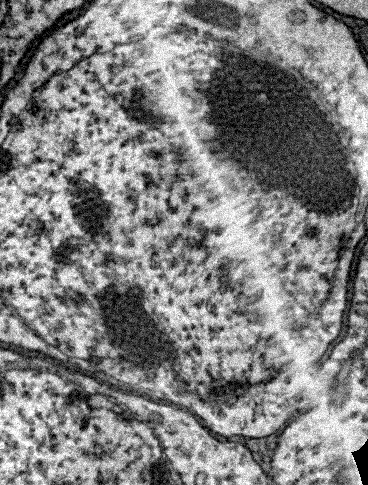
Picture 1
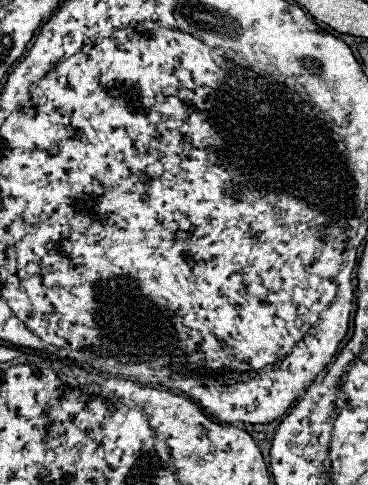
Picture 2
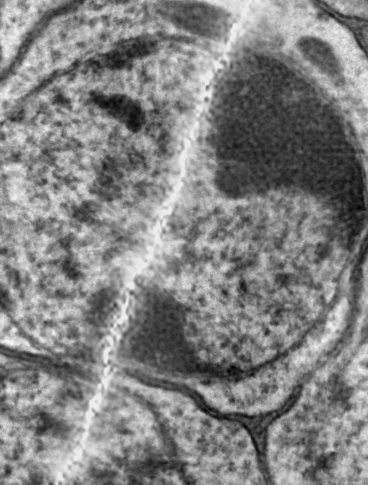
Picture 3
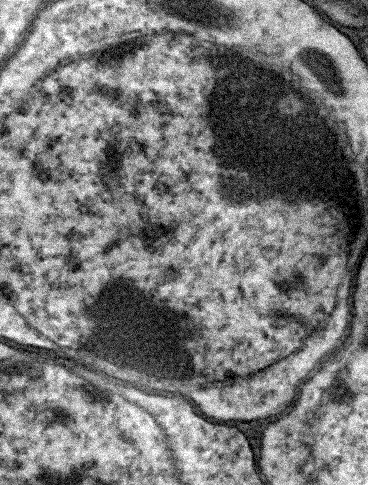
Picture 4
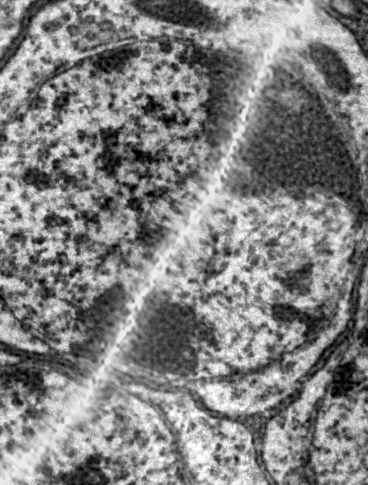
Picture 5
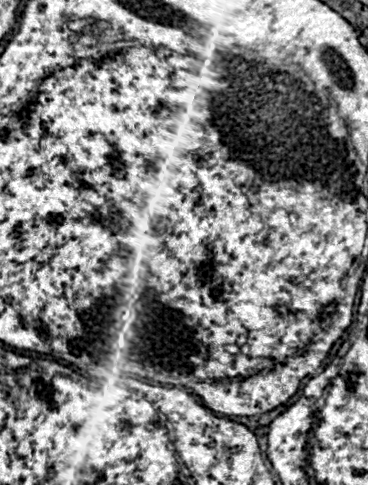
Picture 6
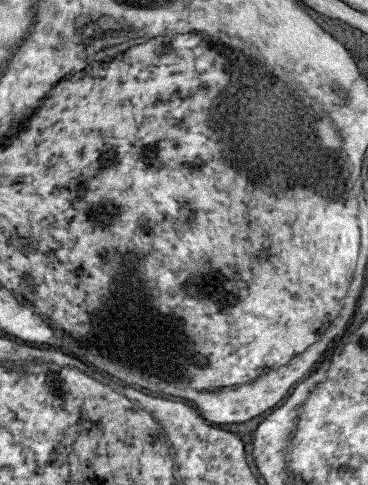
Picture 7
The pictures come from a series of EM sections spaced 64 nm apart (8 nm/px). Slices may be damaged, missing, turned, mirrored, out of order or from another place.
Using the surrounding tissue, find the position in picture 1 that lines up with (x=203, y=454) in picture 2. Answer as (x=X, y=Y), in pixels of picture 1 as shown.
(x=204, y=468)

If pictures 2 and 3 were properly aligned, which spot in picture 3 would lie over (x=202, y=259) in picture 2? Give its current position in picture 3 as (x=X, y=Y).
(x=202, y=255)

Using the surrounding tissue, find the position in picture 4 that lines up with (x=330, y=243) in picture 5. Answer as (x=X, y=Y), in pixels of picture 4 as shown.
(x=326, y=248)

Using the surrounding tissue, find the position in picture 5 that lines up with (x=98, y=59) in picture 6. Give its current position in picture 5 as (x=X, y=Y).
(x=102, y=60)

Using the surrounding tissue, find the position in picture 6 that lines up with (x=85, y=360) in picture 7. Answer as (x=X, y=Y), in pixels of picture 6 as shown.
(x=77, y=367)

